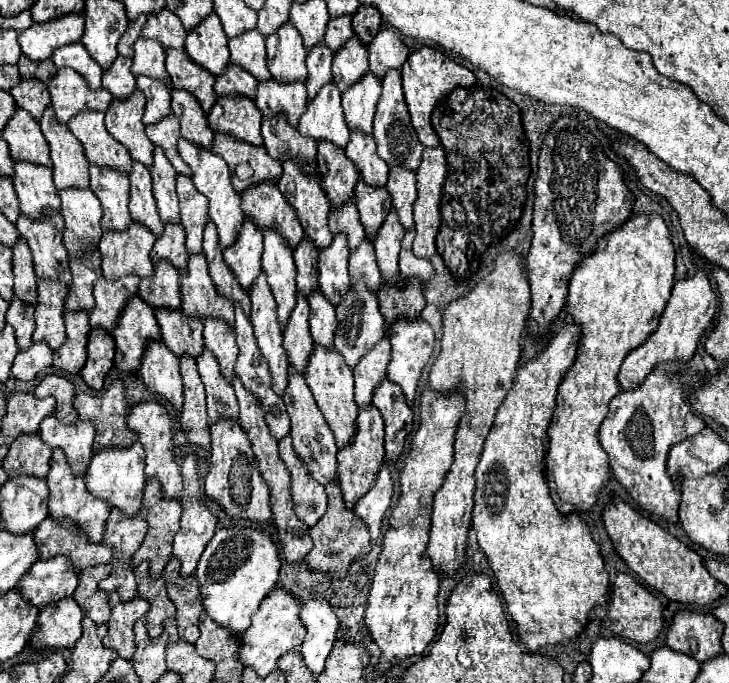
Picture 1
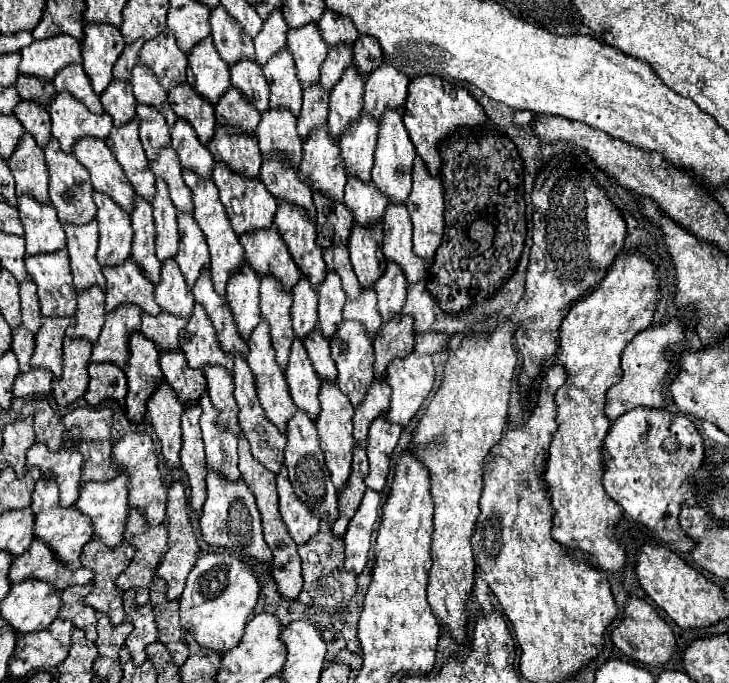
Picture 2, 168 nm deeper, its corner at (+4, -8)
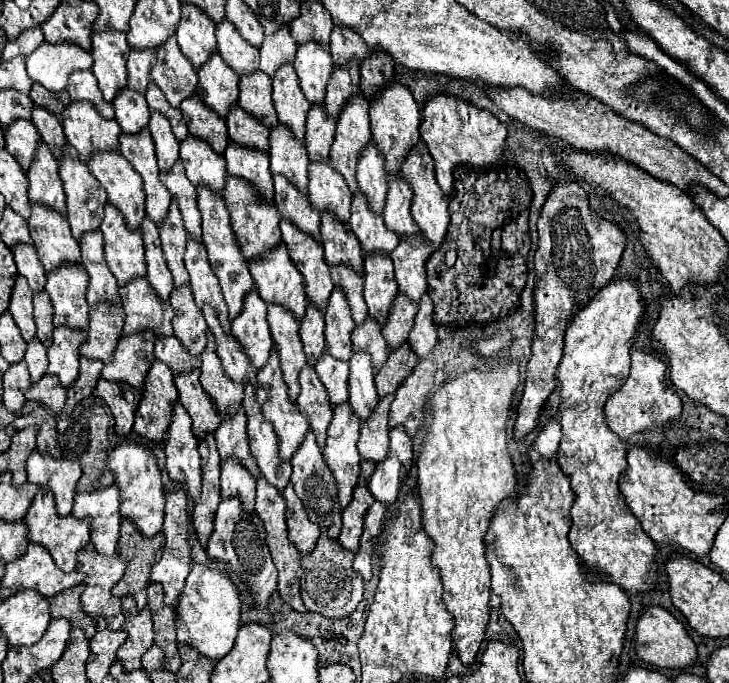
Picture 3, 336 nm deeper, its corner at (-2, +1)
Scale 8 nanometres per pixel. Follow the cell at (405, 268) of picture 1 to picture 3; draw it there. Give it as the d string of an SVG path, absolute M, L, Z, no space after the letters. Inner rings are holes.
M428 295L422 297L418 303L418 313L416 313L416 323L410 333L410 347L414 347L414 353L424 359L432 353L432 349L438 343L438 327L434 325L432 319L432 301Z

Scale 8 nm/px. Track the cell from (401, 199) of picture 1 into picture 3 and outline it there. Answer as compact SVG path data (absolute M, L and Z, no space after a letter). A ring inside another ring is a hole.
M418 237L402 239L400 245L390 253L394 263L396 283L410 301L418 303L418 299L426 293L426 261L434 253L432 245L426 245Z

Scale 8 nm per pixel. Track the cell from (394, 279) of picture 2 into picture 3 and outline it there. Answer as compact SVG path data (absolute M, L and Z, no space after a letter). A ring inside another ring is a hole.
M398 293L398 297L394 299L394 305L388 313L386 327L382 329L382 335L384 335L390 351L394 351L394 347L402 347L402 343L408 341L410 327L414 327L416 311L418 311L418 303L406 299L404 295Z

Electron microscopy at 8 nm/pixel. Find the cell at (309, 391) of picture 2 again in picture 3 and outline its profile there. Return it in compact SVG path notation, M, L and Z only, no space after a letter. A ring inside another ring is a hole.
M304 367L300 373L300 397L298 397L298 409L306 415L310 423L310 431L316 435L316 443L320 449L324 449L326 443L326 429L332 421L332 407L328 403L328 395L324 385L320 383L314 367Z

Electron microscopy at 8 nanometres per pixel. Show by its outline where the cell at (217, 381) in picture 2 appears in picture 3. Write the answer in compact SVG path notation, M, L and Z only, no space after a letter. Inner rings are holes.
M242 407L232 417L222 419L220 427L214 433L214 439L218 443L220 459L228 459L228 457L240 459L240 463L250 471L250 475L254 475L254 479L258 479L260 471L258 471L258 465L248 449L246 415L244 415Z

